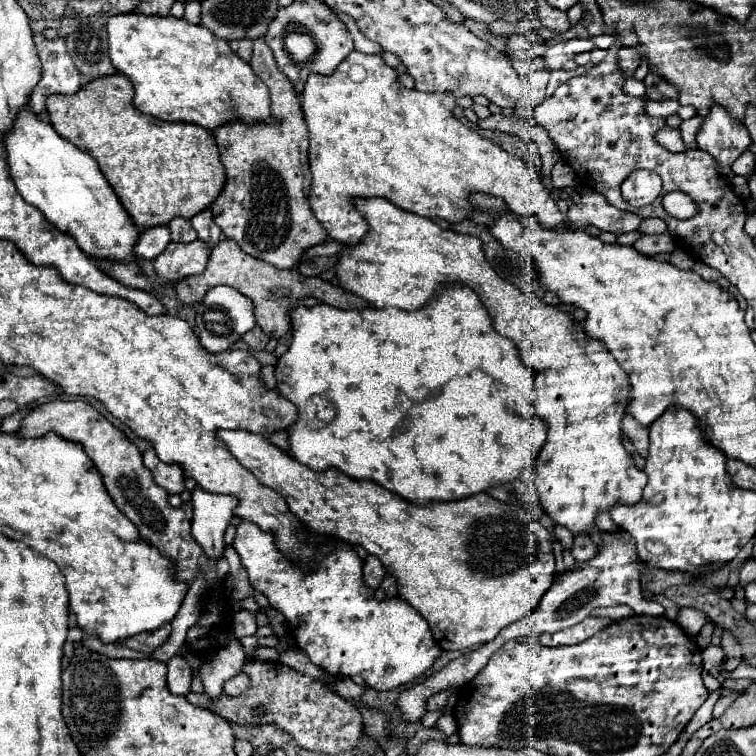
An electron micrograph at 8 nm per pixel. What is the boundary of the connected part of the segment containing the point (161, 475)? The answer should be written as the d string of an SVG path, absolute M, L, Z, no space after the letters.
M149 447L145 453L143 453L143 461L145 461L145 467L153 473L153 479L157 481L159 487L163 487L169 495L173 493L181 493L185 489L185 479L183 479L183 469L177 465L177 463L163 463L153 447Z

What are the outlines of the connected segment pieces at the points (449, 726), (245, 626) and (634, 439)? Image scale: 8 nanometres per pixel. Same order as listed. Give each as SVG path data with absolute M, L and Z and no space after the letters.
M443 713L439 719L437 719L437 723L435 723L435 729L437 731L441 731L443 735L453 735L455 731L457 731L457 723L455 723L455 717L453 715L449 715L449 713Z
M239 611L235 614L234 619L234 636L241 639L245 636L255 634L256 619L249 611Z
M625 414L622 420L623 434L635 445L637 453L645 459L647 457L647 447L649 447L649 429L633 421L630 414Z

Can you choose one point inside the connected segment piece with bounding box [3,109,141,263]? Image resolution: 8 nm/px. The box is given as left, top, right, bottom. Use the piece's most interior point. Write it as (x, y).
(65, 184)

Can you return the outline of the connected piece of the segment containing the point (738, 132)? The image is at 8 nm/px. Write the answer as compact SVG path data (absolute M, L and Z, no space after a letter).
M713 105L711 113L703 119L697 145L699 149L711 153L721 165L733 165L733 161L749 149L751 137L745 125L737 123L729 111Z

